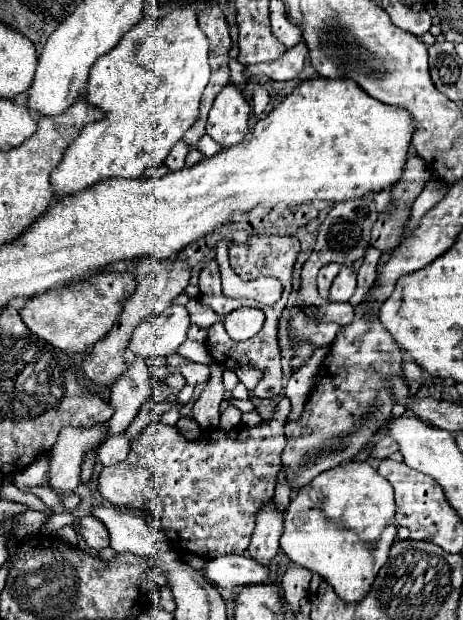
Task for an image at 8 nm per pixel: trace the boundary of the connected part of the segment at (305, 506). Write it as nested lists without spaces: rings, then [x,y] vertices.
[[[350,461],[320,473],[290,501],[280,547],[292,563],[320,573],[340,599],[356,603],[388,561],[394,539],[394,489],[370,463]]]

